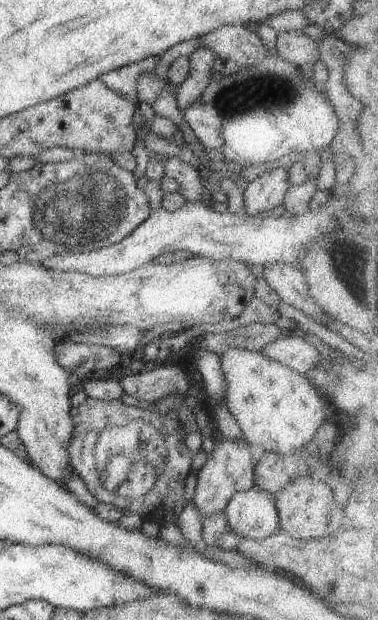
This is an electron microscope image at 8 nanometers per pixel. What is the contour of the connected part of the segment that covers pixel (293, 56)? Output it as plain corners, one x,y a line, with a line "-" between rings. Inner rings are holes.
303,31
277,34
276,52
281,58
302,68
309,68
320,58
319,45

